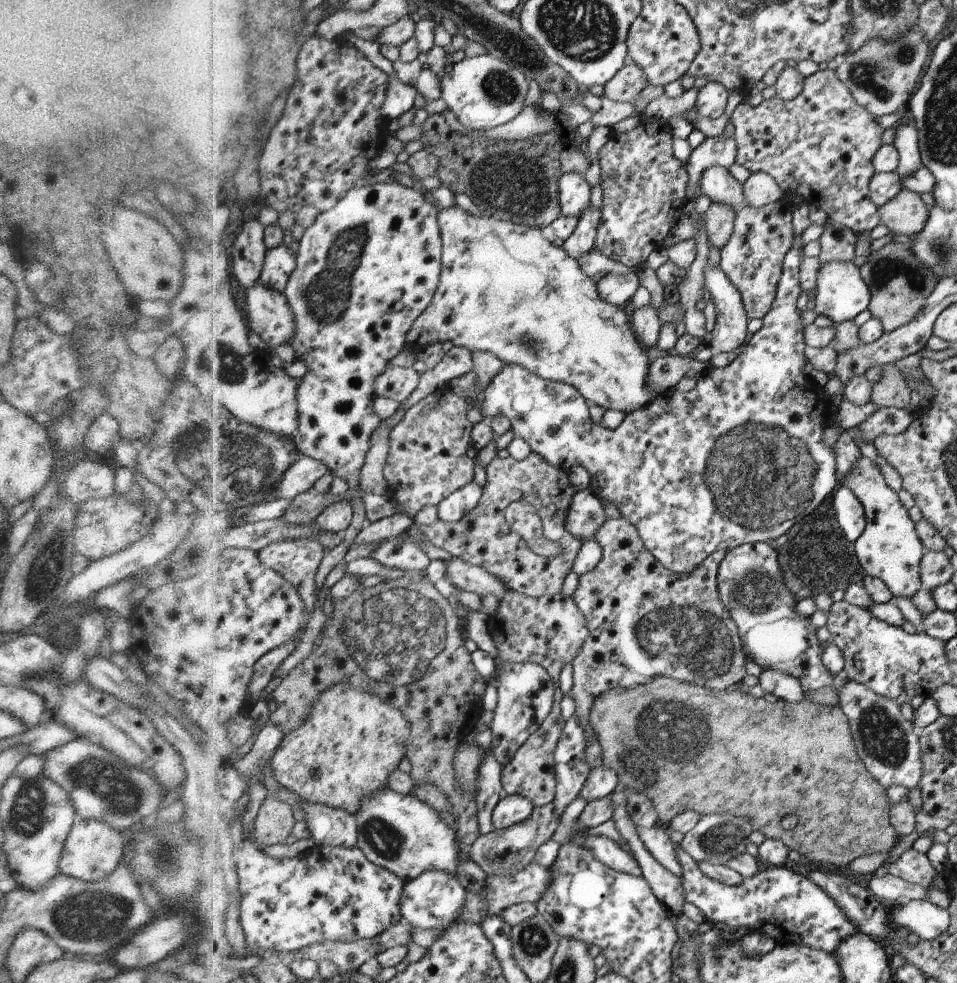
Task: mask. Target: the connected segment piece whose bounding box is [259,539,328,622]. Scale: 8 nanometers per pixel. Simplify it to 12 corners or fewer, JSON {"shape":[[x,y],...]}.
{"shape":[[312,539],[259,551],[264,564],[300,589],[308,622],[318,608],[316,578],[327,553]]}

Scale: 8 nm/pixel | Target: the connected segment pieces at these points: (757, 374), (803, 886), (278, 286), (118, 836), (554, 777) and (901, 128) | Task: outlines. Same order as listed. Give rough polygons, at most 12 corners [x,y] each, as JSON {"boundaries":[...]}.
{"boundaries":[[[802,233],[732,364],[592,423],[504,364],[477,403],[688,574],[830,496]],[[681,845],[686,902],[711,923],[828,953],[858,931],[815,881],[762,867],[724,885]],[[284,245],[269,250],[261,282],[285,293],[299,258]],[[76,819],[60,873],[104,880],[124,858],[127,835]],[[558,688],[546,720],[503,767],[501,787],[534,806],[557,794],[565,725]],[[908,111],[894,128],[901,177],[922,165],[918,130]]]}

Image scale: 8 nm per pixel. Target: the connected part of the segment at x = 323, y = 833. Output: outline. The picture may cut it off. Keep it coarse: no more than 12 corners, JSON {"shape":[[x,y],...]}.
{"shape":[[304,802],[320,846],[358,847],[360,824],[348,810]]}

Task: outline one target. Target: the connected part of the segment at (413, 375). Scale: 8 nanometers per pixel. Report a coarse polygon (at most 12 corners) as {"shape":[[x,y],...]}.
{"shape":[[390,366],[376,380],[380,397],[404,402],[418,390],[414,367]]}

